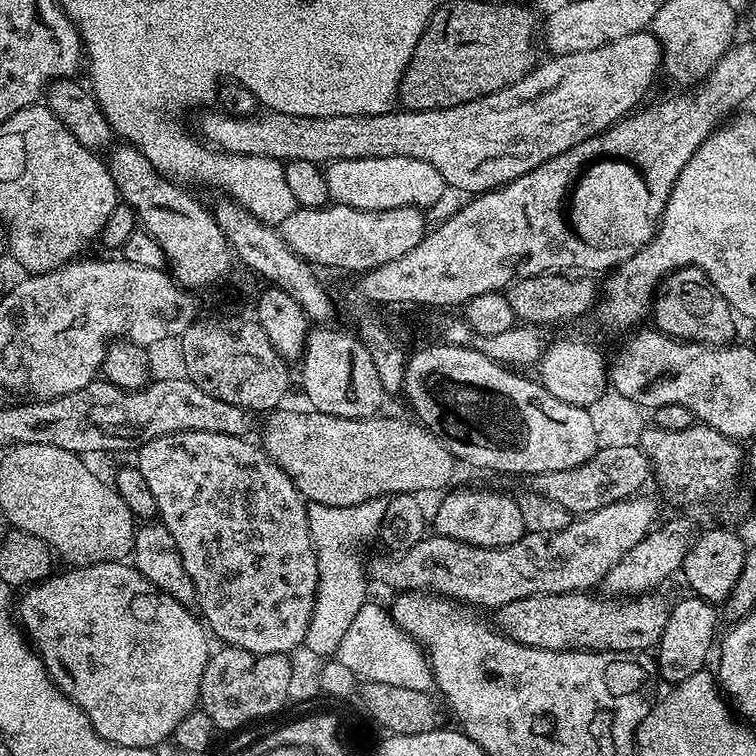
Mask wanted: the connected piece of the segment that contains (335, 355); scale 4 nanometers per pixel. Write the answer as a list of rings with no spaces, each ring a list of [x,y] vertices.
[[[332,326],[313,327],[304,343],[299,367],[300,376],[304,379],[304,392],[312,403],[309,405],[315,411],[331,416],[367,420],[381,411],[380,403],[386,399],[378,369],[374,367],[374,358],[370,358],[370,350],[366,350],[359,335],[328,327]]]

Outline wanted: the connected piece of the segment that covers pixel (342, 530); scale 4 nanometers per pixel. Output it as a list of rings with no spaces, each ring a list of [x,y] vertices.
[[[379,496],[366,502],[348,507],[322,506],[321,503],[308,504],[307,522],[310,526],[311,541],[314,542],[315,556],[318,558],[319,590],[316,592],[314,614],[307,627],[306,645],[321,658],[335,655],[341,645],[343,635],[351,625],[351,620],[368,602],[366,596],[365,571],[362,560],[356,554],[358,546],[370,541],[383,529],[385,514],[389,510],[389,497]]]

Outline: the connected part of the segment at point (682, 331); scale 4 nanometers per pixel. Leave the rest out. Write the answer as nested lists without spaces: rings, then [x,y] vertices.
[[[680,268],[665,276],[654,293],[650,309],[651,319],[656,319],[655,331],[690,344],[728,346],[736,336],[737,317],[716,289],[708,282],[707,275],[697,268]]]

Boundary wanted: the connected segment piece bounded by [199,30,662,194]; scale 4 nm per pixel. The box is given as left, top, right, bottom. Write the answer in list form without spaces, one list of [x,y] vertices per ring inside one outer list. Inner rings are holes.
[[[645,30],[626,34],[626,38],[598,46],[598,50],[552,56],[545,64],[537,63],[518,82],[474,102],[462,102],[462,106],[421,112],[393,110],[377,116],[295,116],[267,110],[251,116],[231,116],[223,110],[215,110],[201,118],[199,135],[203,143],[221,152],[260,155],[281,162],[301,160],[317,166],[327,166],[334,160],[408,156],[411,160],[421,160],[434,166],[449,189],[479,194],[491,192],[510,180],[517,180],[530,169],[545,164],[550,158],[578,146],[599,132],[605,132],[617,120],[624,119],[641,103],[639,100],[647,94],[661,66],[660,42],[651,31]]]

